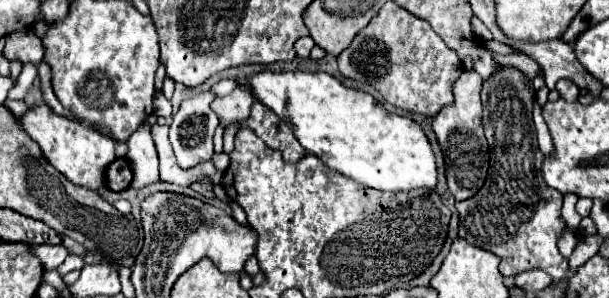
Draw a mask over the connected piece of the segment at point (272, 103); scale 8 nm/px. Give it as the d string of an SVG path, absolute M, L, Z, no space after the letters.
M260 72L246 84L262 104L290 124L296 140L330 170L376 190L436 186L434 154L420 124L408 116L386 112L372 94L346 88L326 72Z

